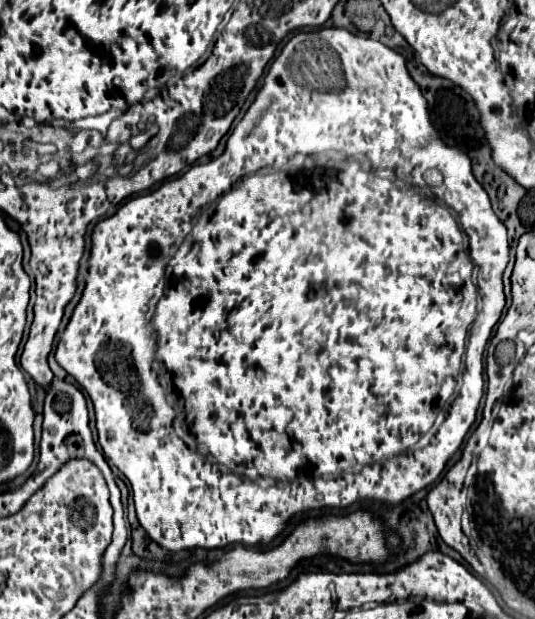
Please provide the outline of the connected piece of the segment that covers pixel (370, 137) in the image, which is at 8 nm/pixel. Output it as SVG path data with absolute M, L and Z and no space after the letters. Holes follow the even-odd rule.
M321 27L321 29L313 29L313 31L299 31L299 33L295 33L295 35L293 35L293 37L291 37L291 39L289 39L289 41L287 41L287 43L285 43L285 47L283 47L283 49L281 49L281 53L279 53L279 57L277 57L277 59L275 59L275 61L273 61L273 63L271 63L271 67L269 67L269 73L267 73L267 77L265 77L265 81L263 81L263 87L261 87L261 89L259 89L259 93L257 93L257 97L255 97L255 101L253 101L253 103L251 103L251 107L249 107L249 109L247 109L247 113L245 113L245 117L243 117L243 119L241 119L241 121L239 121L239 123L237 123L237 127L235 127L235 129L233 129L233 133L231 133L231 135L229 135L229 139L227 139L227 145L225 145L225 151L223 151L223 153L221 153L221 155L219 155L219 157L217 157L217 159L213 159L213 161L209 161L209 163L207 163L207 165L195 165L195 167L191 167L191 169L189 169L189 171L187 171L187 173L185 173L185 175L181 175L181 177L179 177L179 179L173 179L173 181L171 181L171 183L169 183L169 181L167 181L167 183L163 183L163 185L161 185L161 187L159 187L159 188L158 188L158 189L157 189L157 191L153 191L153 192L151 192L151 193L148 193L148 194L146 194L146 195L138 195L138 196L134 196L134 197L132 197L132 198L130 198L130 199L129 199L129 201L127 201L127 203L123 203L123 205L121 205L121 207L119 207L119 209L117 209L117 213L115 213L115 215L111 215L111 217L107 217L107 219L103 219L103 221L99 221L99 223L97 223L97 225L95 225L95 229L93 229L93 235L91 235L91 241L93 241L93 247L91 247L91 259L89 259L89 275L87 275L87 283L85 283L85 291L83 291L83 297L81 297L81 301L79 301L79 305L77 305L77 307L75 307L75 313L73 313L73 317L71 317L71 321L69 321L69 327L67 327L67 329L65 329L65 331L63 331L63 333L61 333L61 335L59 335L59 343L57 343L57 351L55 351L55 359L57 359L57 363L59 363L59 365L61 365L61 367L63 367L63 369L65 369L65 371L67 371L67 373L71 373L71 375L73 375L73 377L75 377L75 379L77 379L77 383L79 383L79 385L81 385L81 387L83 387L83 389L85 389L85 391L87 391L87 395L89 395L89 397L91 397L91 401L93 401L93 405L95 405L95 413L97 413L97 431L99 431L99 445L101 445L101 449L103 449L103 453L105 453L105 457L107 457L107 459L111 459L111 463L113 463L113 465L115 465L115 467L117 467L117 469L119 469L119 471L121 471L121 473L123 473L123 475L125 475L125 477L127 477L127 479L129 479L129 483L131 483L131 489L133 489L133 497L135 497L135 509L137 509L137 517L139 517L139 523L141 523L141 525L143 525L143 527L145 527L145 531L147 531L147 533L149 533L149 537L151 537L151 539L153 539L153 541L155 541L155 543L159 543L159 545L161 545L161 547L165 547L165 549L169 549L169 551L181 551L181 549L191 549L191 547L207 547L207 549L217 549L217 547L225 547L225 545L231 545L231 543L243 543L243 545L261 545L261 543L265 543L265 545L267 545L267 543L271 543L271 541L273 541L273 537L277 537L277 535L279 535L279 533L281 533L281 531L283 531L283 529L285 529L285 523L287 523L287 521L289 521L289 517L293 517L293 515L295 515L295 513L299 513L299 511L311 511L311 509L323 509L323 507L349 507L349 505L351 505L351 503L355 503L355 501L365 501L365 499L375 499L375 501L385 501L385 503L391 503L391 505L395 505L395 503L401 503L401 501L405 501L405 499L407 499L407 497L411 497L411 495L413 495L413 493L417 493L417 491L419 491L419 489L423 489L423 487L427 487L427 485L431 485L431 483L433 483L433 481L435 481L435 479L437 479L437 477L439 477L439 475L441 475L441 473L443 473L443 469L445 469L445 465L447 465L447 461L449 461L449 457L451 457L451 455L453 455L453 453L455 453L455 451L457 451L457 449L459 449L459 445L461 445L461 441L463 441L463 437L465 437L465 435L467 435L467 431L469 431L469 427L471 427L471 423L473 423L473 421L475 421L475 413L477 413L477 407L479 407L479 401L481 401L481 395L483 395L483 393L484 393L484 384L485 384L485 381L484 381L484 378L483 378L483 373L484 373L484 368L483 368L483 353L484 353L484 350L485 350L485 345L487 345L487 341L489 341L489 335L491 335L491 329L493 329L493 325L495 325L495 323L497 323L497 321L499 321L499 317L501 317L501 313L503 313L503 307L505 307L505 293L503 293L503 271L505 271L505 267L507 267L507 263L509 263L509 241L507 241L507 229L505 229L505 225L501 225L501 221L500 221L500 220L499 220L499 219L497 219L497 215L495 215L495 213L493 213L493 209L492 209L492 206L491 206L491 201L490 201L490 198L489 198L489 195L487 195L487 191L485 191L485 189L483 189L483 187L481 187L481 185L479 185L479 183L477 183L477 179L475 179L475 177L473 177L473 173L471 173L471 161L469 161L469 157L467 157L467 155L465 155L465 153L463 153L463 157L457 157L457 155L461 155L461 151L457 151L457 149L453 149L453 147L447 147L447 145L445 145L445 143L443 143L443 141L441 141L441 139L439 139L439 137L437 137L437 131L435 131L435 129L433 129L433 125L431 125L431 121L429 121L429 111L427 111L427 101L425 101L425 97L423 97L423 93L421 93L421 89L419 89L419 87L417 87L417 83L415 83L415 81L413 81L413 79L411 79L411 75L409 75L409 71L407 71L407 67L405 67L405 59L403 59L403 57L401 57L401 55L399 55L399 53L397 53L397 51L393 51L393 49L389 49L389 47L385 47L385 45L383 45L383 43L381 43L381 41L375 41L375 39L369 39L369 37L359 37L359 35L353 35L353 33L351 33L351 31L347 31L347 29L343 29L343 27ZM265 167L273 167L273 169L275 169L275 171L271 171L271 173L265 173L265 171L261 171L261 169L265 169ZM427 169L439 169L439 171L441 171L441 173L443 173L443 183L441 183L441 185L439 185L439 187L429 187L429 193L431 193L431 195L433 195L433 197L437 197L437 201L441 201L441 203L445 203L445 205L447 205L447 207L445 207L445 205L439 205L439 203L435 203L435 201L431 201L431 199L427 199L427 197L423 197L423 195L415 195L415 193L411 193L411 191L401 191L401 189L407 189L407 188L404 188L404 187L405 187L405 186L409 186L409 185L408 185L408 184L406 184L406 183L411 183L411 185L425 185L425 181L423 181L423 173L425 173L425 171L427 171ZM173 245L179 245L179 249L177 249L177 253L175 253L175 255L173 255L173 257L171 257L171 261L169 261L169 253L173 253ZM155 299L159 299L159 303L157 303L157 309L155 309L155 315L153 315L153 325L155 325L155 329L157 329L157 337L155 337L155 329L153 329L153 325L151 325L151 313L153 313L153 305L151 305L151 301L155 301ZM153 349L157 349L157 353L155 353L155 359L157 359L157 361L159 361L159 363L161 363L161 365L163 365L163 367L165 367L165 369L167 369L167 371L177 371L177 391L179 391L179 395L181 395L181 397L183 397L183 399L185 399L185 405L187 405L187 409L189 409L189 411L191 411L191 413L193 413L193 423L195 423L195 437L197 437L197 449L199 449L199 451L203 451L203 453L211 453L211 457L213 457L213 459L215 459L215 463L213 463L213 461L201 461L201 457L193 457L193 453L197 453L197 451L193 451L193 449L189 449L189 447L187 447L187 445L185 445L185 443L184 443L184 442L183 442L183 440L181 440L181 439L180 439L180 438L179 438L179 437L178 437L178 436L177 436L177 435L176 435L176 434L175 434L175 431L173 431L173 419L175 419L175 411L173 411L173 407L171 407L171 405L169 405L169 403L167 403L167 399L165 399L165 389L163 389L163 387L161 387L161 383L159 383L159 377L157 377L157 373L155 373L155 371L153 371L153 367L151 367L151 363L153 363ZM125 389L127 389L127 391L129 391L129 393L131 393L131 397L129 397L129 399L125 399ZM431 425L439 425L439 429L437 429L437 433L435 433L435 439L433 439L433 441L431 441L431 443L429 443L429 445L427 445L427 447L425 447L425 451L417 451L417 453L409 453L409 455L403 455L403 453L405 453L405 451L409 451L409 449L413 449L413 447L415 447L415 443L417 443L417 441L419 441L419 439L421 439L421 435L423 435L423 433L425 433L425 431L429 431L429 427L431 427ZM219 465L227 465L227 467L229 467L229 469L231 469L231 471L233 471L233 473L235 473L235 475L229 475L229 473L223 473L223 471L221 471L221 467L219 467ZM259 477L269 477L269 479L273 479L273 481L275 481L275 483L273 483L273 485L269 485L269 487L261 487L261 485L257 485L257 483L255 483L255 479L259 479Z

